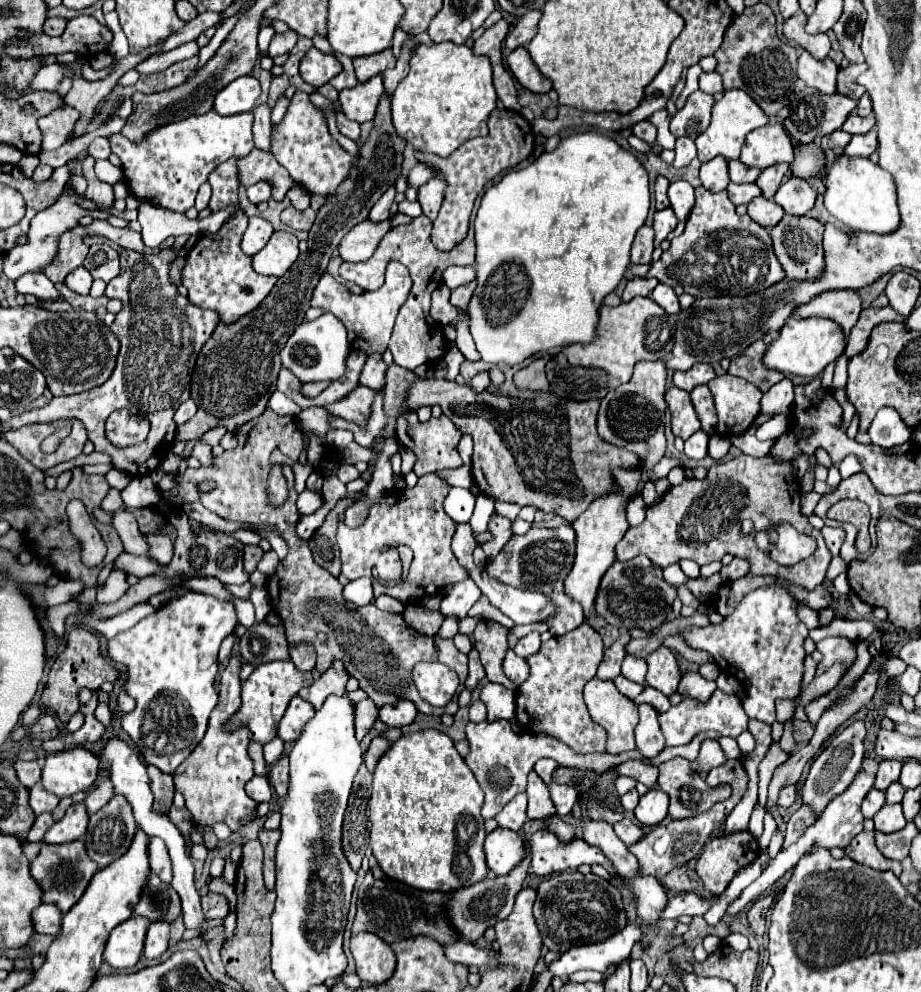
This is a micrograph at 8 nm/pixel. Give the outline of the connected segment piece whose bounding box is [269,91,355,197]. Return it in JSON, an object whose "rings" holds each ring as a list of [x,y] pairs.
{"rings":[[[297,91],[291,97],[283,123],[271,127],[271,155],[285,167],[295,183],[301,183],[311,195],[331,195],[335,187],[346,179],[355,158],[329,135],[325,117],[319,109],[315,109],[307,97],[307,93]]]}

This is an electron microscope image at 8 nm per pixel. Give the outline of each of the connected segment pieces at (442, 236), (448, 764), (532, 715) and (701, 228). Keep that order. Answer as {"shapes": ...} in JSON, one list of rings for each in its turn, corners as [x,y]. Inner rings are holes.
{"shapes":[[[[495,109],[487,121],[489,135],[465,141],[453,155],[441,159],[435,155],[427,155],[421,151],[415,151],[415,159],[429,165],[439,173],[441,179],[445,179],[447,189],[445,197],[439,209],[437,219],[433,221],[431,241],[439,251],[451,251],[457,243],[461,243],[469,229],[469,217],[473,211],[473,203],[477,195],[483,191],[483,187],[493,181],[501,171],[515,167],[519,161],[527,159],[533,151],[533,129],[531,125],[519,115],[511,113],[507,109]]],[[[425,729],[425,731],[417,731],[417,733],[409,733],[403,735],[399,741],[395,741],[391,745],[391,749],[381,757],[381,761],[377,763],[375,769],[375,779],[373,779],[373,793],[369,799],[369,821],[371,821],[371,849],[375,859],[379,861],[379,867],[383,869],[383,873],[395,881],[403,881],[413,889],[419,891],[455,891],[461,887],[469,887],[475,885],[479,881],[483,881],[487,877],[487,865],[485,865],[485,853],[483,853],[483,841],[485,841],[485,827],[483,827],[483,819],[481,819],[481,805],[483,805],[483,791],[477,783],[477,779],[473,777],[471,769],[463,763],[463,757],[457,753],[457,749],[453,747],[453,741],[435,729]]],[[[585,621],[581,627],[561,637],[551,637],[541,651],[527,659],[531,667],[529,679],[517,689],[515,719],[523,731],[555,735],[577,753],[605,753],[607,733],[591,723],[583,701],[583,687],[595,677],[603,659],[603,641],[599,633]]],[[[705,187],[695,189],[695,207],[691,209],[691,215],[687,219],[683,235],[671,239],[671,247],[663,251],[659,261],[653,261],[645,277],[655,277],[663,285],[681,285],[685,293],[693,297],[715,297],[715,295],[751,295],[753,291],[763,291],[771,287],[773,283],[781,281],[785,277],[773,247],[771,247],[771,237],[765,227],[757,225],[749,215],[739,217],[735,213],[735,205],[731,205],[727,191],[711,193]]]]}

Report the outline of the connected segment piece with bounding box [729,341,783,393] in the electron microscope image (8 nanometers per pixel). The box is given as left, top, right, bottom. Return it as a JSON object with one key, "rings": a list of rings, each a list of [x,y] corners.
{"rings":[[[755,341],[753,345],[749,345],[741,355],[731,359],[731,367],[729,373],[747,379],[749,383],[757,385],[763,393],[769,391],[775,383],[779,383],[783,379],[783,373],[779,371],[769,371],[763,365],[763,355],[767,351],[767,345],[763,341]]]}

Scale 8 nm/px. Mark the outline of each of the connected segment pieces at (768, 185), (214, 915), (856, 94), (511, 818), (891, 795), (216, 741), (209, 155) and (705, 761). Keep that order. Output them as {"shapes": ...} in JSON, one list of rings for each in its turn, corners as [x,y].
{"shapes":[[[[779,163],[779,165],[773,165],[773,167],[767,167],[761,171],[759,179],[755,181],[761,191],[763,191],[763,197],[765,199],[773,199],[773,195],[777,193],[783,177],[789,173],[789,165],[787,163]]],[[[217,893],[203,895],[201,897],[201,907],[203,907],[203,915],[207,919],[225,919],[225,915],[229,913],[227,899],[223,895],[217,895]]],[[[849,63],[847,67],[839,69],[837,75],[837,93],[841,95],[849,95],[851,99],[859,99],[865,93],[865,87],[861,87],[855,79],[857,75],[861,75],[867,69],[867,63]]],[[[519,793],[519,795],[515,795],[515,797],[497,813],[495,819],[497,819],[499,827],[511,829],[511,831],[521,831],[521,829],[523,829],[523,823],[527,821],[525,809],[527,809],[527,795],[525,795],[525,793]]],[[[891,783],[889,789],[885,791],[885,795],[887,795],[887,803],[901,803],[903,793],[905,793],[905,789],[903,789],[899,783]]],[[[233,657],[227,667],[221,671],[221,687],[219,687],[219,703],[213,709],[207,725],[207,733],[201,739],[201,743],[193,749],[193,753],[173,771],[173,781],[177,791],[185,797],[185,807],[193,815],[193,823],[205,827],[215,825],[217,821],[223,821],[231,827],[231,831],[239,831],[245,823],[253,819],[257,803],[251,801],[245,793],[245,783],[255,775],[253,763],[247,755],[247,743],[249,743],[249,731],[237,729],[237,731],[225,731],[225,723],[239,711],[241,707],[241,661]]],[[[215,111],[193,115],[177,123],[149,133],[141,143],[127,141],[121,133],[111,135],[111,151],[121,159],[121,169],[137,199],[145,199],[159,207],[185,213],[193,207],[195,195],[209,173],[231,157],[245,157],[253,151],[253,113],[223,117]]],[[[705,739],[701,743],[699,755],[697,759],[691,761],[691,767],[695,767],[695,771],[699,771],[699,775],[707,775],[711,771],[711,767],[718,767],[726,762],[726,758],[718,741],[713,739]]]]}

